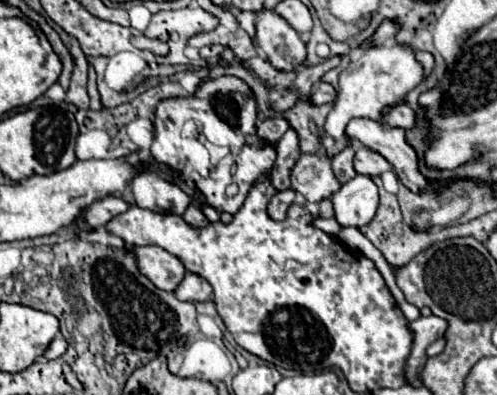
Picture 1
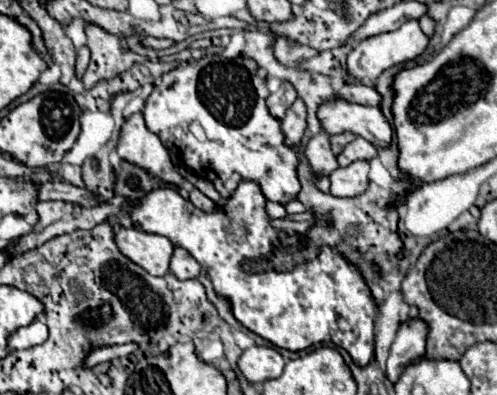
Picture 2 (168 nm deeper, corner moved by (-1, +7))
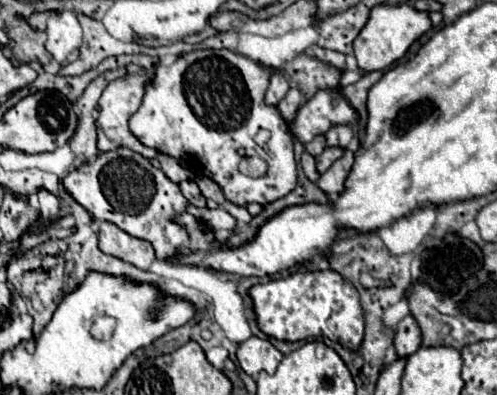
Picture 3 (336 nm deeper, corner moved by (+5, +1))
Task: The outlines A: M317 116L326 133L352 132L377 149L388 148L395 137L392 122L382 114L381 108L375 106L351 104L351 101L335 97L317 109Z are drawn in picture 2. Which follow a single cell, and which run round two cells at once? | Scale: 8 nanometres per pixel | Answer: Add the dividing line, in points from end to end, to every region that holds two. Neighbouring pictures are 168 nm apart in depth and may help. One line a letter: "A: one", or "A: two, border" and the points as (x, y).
A: one

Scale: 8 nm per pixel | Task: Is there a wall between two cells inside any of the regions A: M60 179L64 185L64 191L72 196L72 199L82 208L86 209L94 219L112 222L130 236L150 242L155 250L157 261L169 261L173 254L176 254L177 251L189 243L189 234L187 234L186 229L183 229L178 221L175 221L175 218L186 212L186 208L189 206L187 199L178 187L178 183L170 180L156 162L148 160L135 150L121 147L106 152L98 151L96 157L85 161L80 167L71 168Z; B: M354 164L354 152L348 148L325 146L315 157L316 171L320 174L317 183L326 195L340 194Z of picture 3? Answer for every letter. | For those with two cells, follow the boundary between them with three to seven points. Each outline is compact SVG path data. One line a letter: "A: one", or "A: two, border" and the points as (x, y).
A: one
B: two, border (344, 149), (342, 154), (320, 174)

